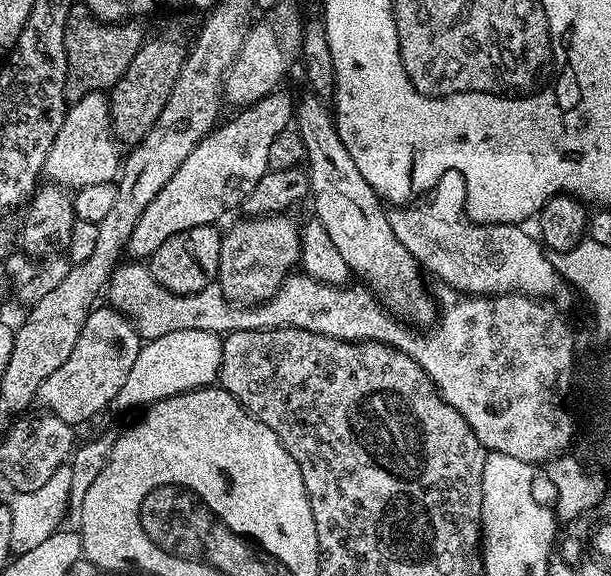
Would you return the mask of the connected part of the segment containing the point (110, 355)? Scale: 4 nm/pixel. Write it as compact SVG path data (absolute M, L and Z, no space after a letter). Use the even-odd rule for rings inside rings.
M112 306L101 307L94 307L87 322L83 322L83 330L79 330L79 338L67 362L63 362L37 391L37 400L48 415L63 418L63 422L74 426L80 426L84 420L112 405L143 345L140 334L124 314Z

